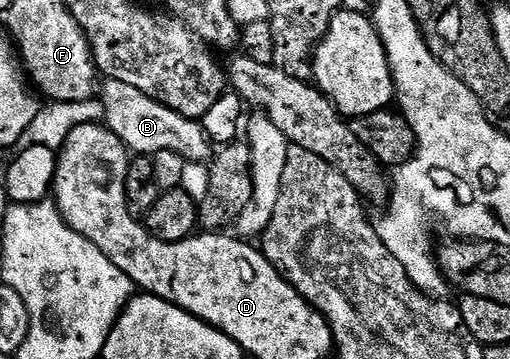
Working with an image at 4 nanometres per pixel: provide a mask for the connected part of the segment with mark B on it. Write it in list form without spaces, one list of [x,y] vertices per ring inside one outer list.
[[[106,78],[99,87],[99,102],[105,110],[104,126],[113,131],[134,156],[152,157],[163,150],[170,150],[190,163],[205,163],[210,158],[211,144],[198,120],[167,109],[167,105],[139,93],[135,85],[123,85],[123,81]]]

